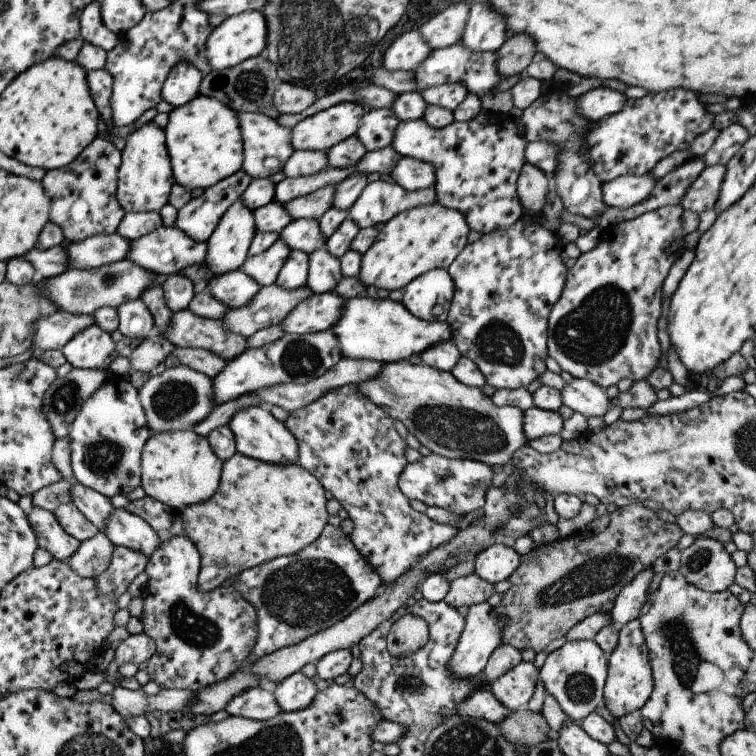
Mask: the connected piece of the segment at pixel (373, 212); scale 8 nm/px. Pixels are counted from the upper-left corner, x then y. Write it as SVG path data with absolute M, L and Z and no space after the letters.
M383 180L369 182L348 208L348 217L359 229L387 222L402 210L435 203L434 187L405 192L399 185Z

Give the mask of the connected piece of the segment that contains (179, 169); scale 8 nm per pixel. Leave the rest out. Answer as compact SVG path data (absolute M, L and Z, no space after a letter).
M197 94L183 106L172 108L164 128L164 142L174 182L189 191L209 188L242 165L240 120L233 109L213 97Z

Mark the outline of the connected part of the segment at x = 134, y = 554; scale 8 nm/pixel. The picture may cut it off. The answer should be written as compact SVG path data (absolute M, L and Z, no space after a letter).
M113 547L110 563L107 568L97 575L96 591L101 594L115 595L116 598L125 590L137 573L147 564L142 552L127 547Z

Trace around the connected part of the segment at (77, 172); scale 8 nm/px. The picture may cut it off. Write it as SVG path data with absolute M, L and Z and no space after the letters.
M97 136L67 166L45 171L39 183L50 200L48 220L62 230L65 243L114 232L125 214L115 197L119 165L120 152L117 148L103 136Z

